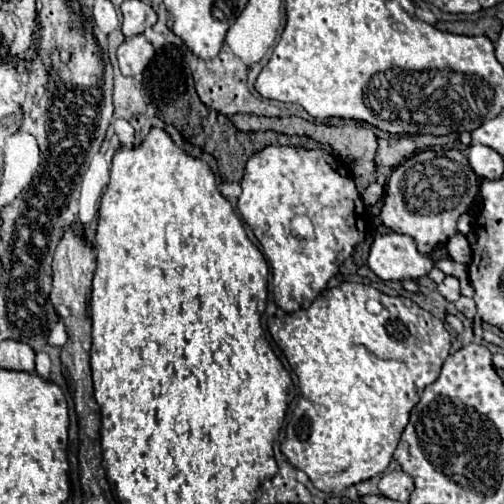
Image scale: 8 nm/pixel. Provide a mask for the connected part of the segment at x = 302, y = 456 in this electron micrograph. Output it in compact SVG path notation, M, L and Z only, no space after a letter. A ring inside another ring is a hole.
M345 282L337 288L327 288L323 290L315 302L309 306L309 308L301 308L297 312L291 312L291 314L281 314L281 316L273 316L267 320L267 328L273 336L273 340L277 342L277 346L281 348L281 352L285 354L287 362L291 364L291 368L295 370L297 378L299 378L299 390L301 390L301 398L299 398L299 404L293 412L293 418L289 420L289 426L285 428L285 438L281 442L281 452L287 456L287 460L303 470L309 480L313 482L315 488L323 490L323 492L331 492L331 494L337 494L341 490L345 490L347 486L351 484L357 484L361 480L369 480L381 472L385 472L385 468L389 466L391 458L393 458L393 452L397 448L397 442L401 438L401 432L403 428L407 426L409 422L409 414L411 414L411 408L415 406L415 402L419 402L419 394L423 392L425 386L429 386L431 382L435 382L435 378L439 378L439 370L443 366L443 358L447 358L449 350L451 350L451 344L449 344L449 332L445 328L445 324L435 318L433 314L429 314L427 310L419 308L415 302L411 302L409 298L403 298L403 296L387 296L387 294L381 294L379 290L371 288L371 286L365 286L365 284L355 284L355 282ZM369 298L377 298L383 306L383 310L379 314L371 314L367 312L365 308L365 302Z

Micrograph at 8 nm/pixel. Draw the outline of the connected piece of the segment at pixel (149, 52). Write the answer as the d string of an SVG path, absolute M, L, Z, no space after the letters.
M143 34L133 36L129 40L125 40L119 50L117 50L117 62L119 62L119 70L123 76L137 76L145 70L145 66L149 64L149 60L153 58L155 50L153 46L145 40Z

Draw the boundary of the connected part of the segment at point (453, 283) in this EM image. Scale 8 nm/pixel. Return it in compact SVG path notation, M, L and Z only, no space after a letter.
M445 276L445 280L437 286L437 290L449 300L449 302L455 302L461 294L459 294L459 280L453 278L453 276Z

